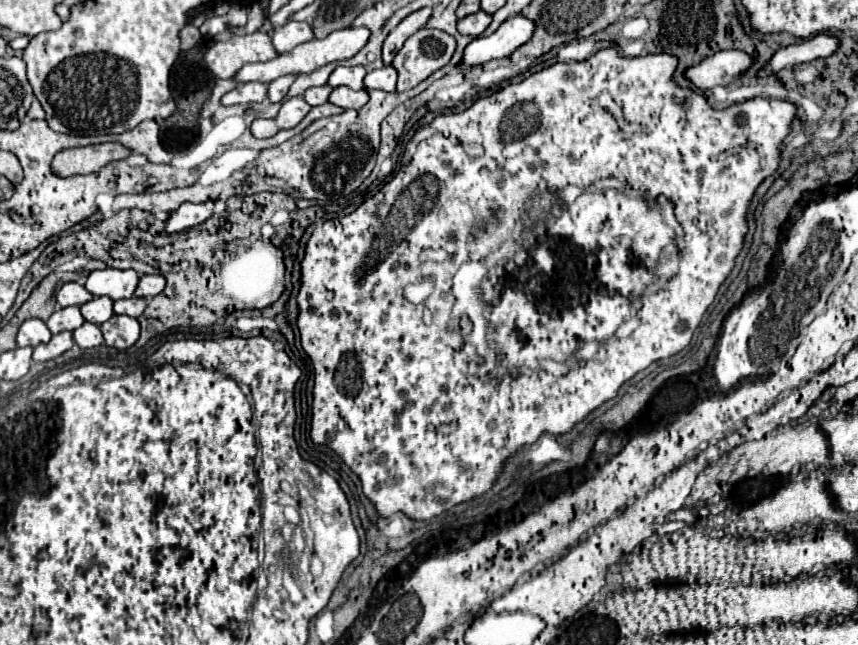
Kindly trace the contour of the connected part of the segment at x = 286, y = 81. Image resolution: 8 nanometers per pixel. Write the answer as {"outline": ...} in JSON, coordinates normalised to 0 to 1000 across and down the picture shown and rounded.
{"outline":[[[326,118],[324,124],[315,127],[315,140],[312,140],[312,155],[315,158],[329,158],[333,152],[336,136],[340,133],[340,127],[345,124],[345,118]]]}

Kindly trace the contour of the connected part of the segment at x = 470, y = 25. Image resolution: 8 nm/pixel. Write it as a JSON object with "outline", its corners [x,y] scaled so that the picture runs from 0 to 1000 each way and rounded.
{"outline":[[[559,16],[555,22],[548,22],[538,31],[534,31],[534,50],[543,53],[543,56],[559,56],[569,43],[571,34],[573,34],[573,25]]]}

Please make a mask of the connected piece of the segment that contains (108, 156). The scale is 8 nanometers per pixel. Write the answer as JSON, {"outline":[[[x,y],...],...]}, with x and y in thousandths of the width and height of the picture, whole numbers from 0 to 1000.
{"outline":[[[138,220],[82,229],[82,233],[68,236],[68,242],[63,242],[63,267],[68,267],[68,273],[107,270],[128,251],[147,248],[152,239],[154,239],[152,229],[147,229],[145,223],[138,223]]]}

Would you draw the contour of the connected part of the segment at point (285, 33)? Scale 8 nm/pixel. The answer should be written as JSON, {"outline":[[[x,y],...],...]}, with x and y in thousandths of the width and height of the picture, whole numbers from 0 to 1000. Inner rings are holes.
{"outline":[[[336,31],[331,40],[319,47],[317,68],[319,68],[324,84],[331,84],[331,81],[338,81],[343,71],[347,71],[352,65],[361,65],[364,59],[366,59],[366,50],[364,50],[361,37]]]}

